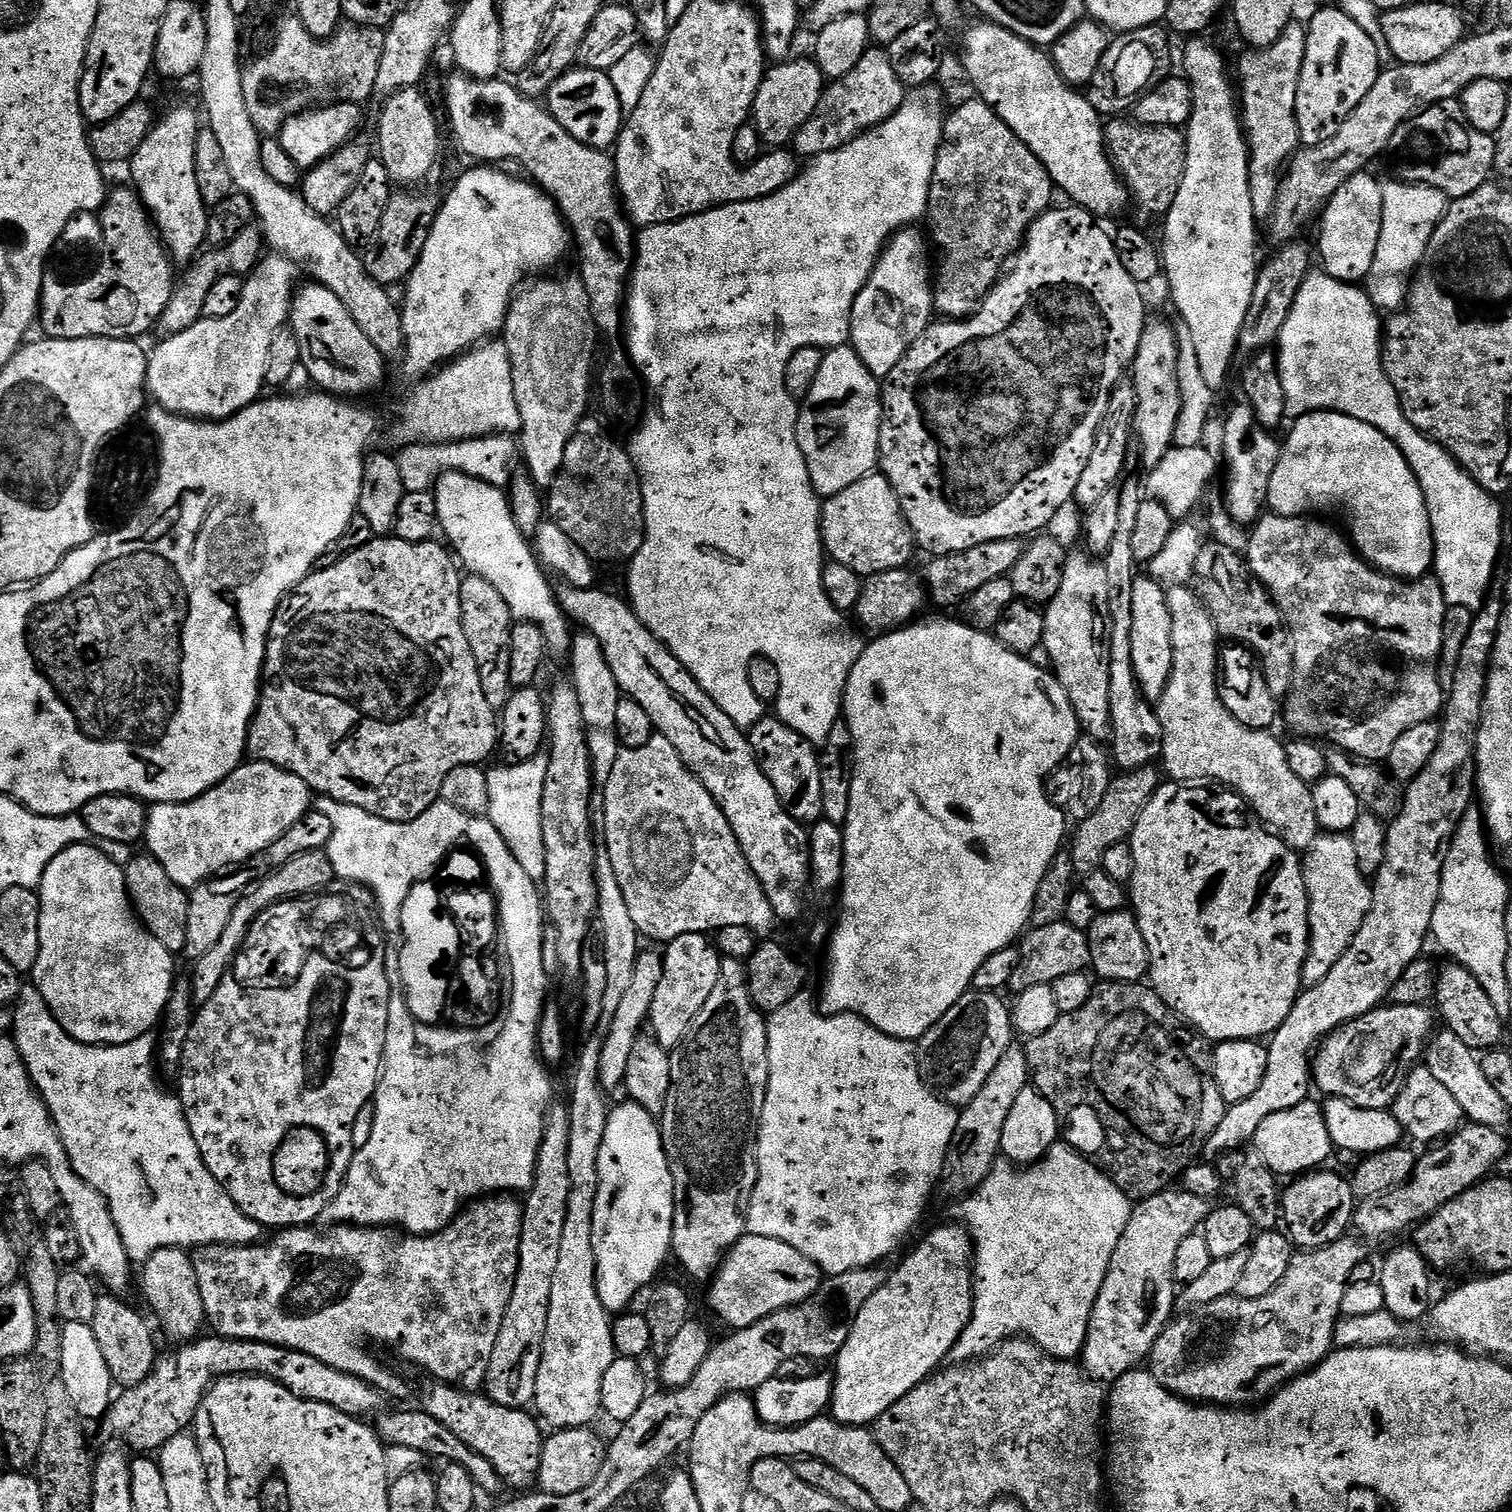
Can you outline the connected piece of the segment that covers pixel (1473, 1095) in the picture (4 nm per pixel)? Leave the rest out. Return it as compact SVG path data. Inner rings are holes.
M1447 1030L1437 1031L1431 1037L1426 1049L1427 1075L1437 1082L1443 1081L1445 1079L1443 1076L1452 1076L1452 1084L1449 1083L1447 1089L1456 1099L1456 1108L1464 1111L1468 1115L1467 1119L1473 1124L1504 1130L1508 1124L1510 1105L1502 1098L1500 1091L1493 1086L1486 1068L1480 1064L1468 1064L1467 1056L1470 1056L1469 1049L1464 1047L1463 1042L1454 1033ZM1468 1080L1473 1080L1476 1084L1468 1084Z

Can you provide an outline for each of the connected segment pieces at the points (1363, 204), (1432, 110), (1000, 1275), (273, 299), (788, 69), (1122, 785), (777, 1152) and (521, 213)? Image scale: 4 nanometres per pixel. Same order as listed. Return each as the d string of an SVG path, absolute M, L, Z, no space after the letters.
M1367 171L1359 172L1350 177L1329 200L1327 208L1322 213L1320 224L1320 252L1318 248L1318 260L1322 263L1324 271L1342 283L1355 285L1357 282L1367 281L1370 274L1370 266L1374 266L1374 250L1378 250L1378 242L1382 234L1382 190L1381 181L1368 176Z
M1459 99L1438 102L1398 126L1390 145L1390 156L1400 167L1399 179L1409 184L1425 184L1452 200L1461 200L1489 183L1493 175L1495 139L1474 130Z
M1058 1142L1049 1150L1043 1160L1037 1160L1035 1164L1013 1166L1008 1162L997 1163L992 1173L981 1182L980 1187L967 1198L961 1199L959 1204L961 1216L959 1219L966 1225L974 1249L972 1317L966 1330L962 1330L958 1342L952 1348L951 1359L956 1362L978 1360L980 1357L988 1355L989 1352L993 1352L1004 1341L1021 1336L1033 1340L1049 1356L1057 1356L1059 1360L1075 1361L1084 1351L1084 1339L1090 1322L1090 1314L1094 1310L1098 1290L1102 1290L1102 1282L1106 1278L1110 1258L1114 1258L1114 1246L1118 1246L1118 1238L1122 1238L1122 1230L1126 1230L1126 1222L1134 1207L1133 1201L1129 1200L1126 1193L1091 1159L1081 1156L1076 1149L1068 1147L1067 1144Z
M279 254L265 255L260 263L257 264L256 269L245 279L244 289L242 290L242 302L238 302L238 310L234 310L234 314L230 314L226 318L218 318L217 320L202 318L194 326L190 326L190 330L182 330L182 334L174 334L173 336L161 339L159 341L161 344L156 349L151 349L148 361L148 382L146 388L149 393L152 391L152 396L156 399L155 403L163 408L164 411L174 412L177 416L186 416L193 420L206 420L209 422L226 420L228 417L242 411L242 409L249 408L251 404L257 403L262 396L260 391L265 391L266 388L264 383L266 378L266 358L270 358L270 346L274 343L274 338L290 320L294 299L292 271L294 271L294 265L291 260L287 260L287 258Z
M789 58L776 62L765 71L758 86L758 94L752 103L751 123L756 125L758 134L765 145L784 146L793 139L796 131L818 110L820 99L826 87L826 77L815 59L796 60Z
M1155 767L1138 768L1134 772L1127 772L1118 775L1111 781L1109 789L1106 790L1102 803L1085 820L1079 821L1075 825L1076 833L1071 833L1070 844L1072 840L1072 865L1076 871L1076 876L1088 876L1092 871L1099 869L1102 864L1101 857L1095 848L1101 853L1110 850L1110 846L1118 846L1125 843L1131 837L1134 826L1142 814L1142 810L1150 802L1150 798L1156 793L1156 789L1162 783L1162 776L1159 771L1156 773Z
M805 990L799 992L794 998L790 998L790 1002L786 1002L786 1006L782 1006L778 1011L771 1013L767 1017L768 1021L768 1089L764 1095L764 1105L762 1106L762 1114L760 1115L760 1130L756 1138L756 1165L760 1171L760 1180L756 1183L756 1189L752 1191L752 1200L748 1203L748 1227L747 1231L754 1236L769 1236L773 1233L782 1242L786 1242L790 1246L794 1246L794 1250L802 1250L802 1254L806 1254L806 1258L814 1261L820 1267L821 1273L828 1276L837 1276L838 1274L846 1274L846 1270L858 1270L859 1268L870 1268L879 1265L880 1260L887 1258L891 1252L896 1252L904 1244L904 1239L915 1230L920 1224L920 1219L924 1216L924 1211L928 1208L928 1199L932 1196L932 1191L938 1188L944 1175L944 1159L948 1153L950 1142L954 1138L954 1130L958 1126L959 1111L947 1100L941 1098L937 1093L933 1092L924 1082L923 1076L920 1074L920 1061L918 1059L918 1048L911 1040L899 1040L893 1036L887 1036L882 1030L878 1030L870 1022L866 1022L862 1016L853 1016L845 1014L843 1016L829 1016L818 1007L818 1000L810 994L811 991Z
M492 166L472 167L476 168L470 169L453 186L452 193L448 197L443 197L436 220L433 222L432 228L429 230L429 236L426 238L424 249L421 250L421 256L406 281L408 297L405 298L404 304L402 300L400 317L402 318L402 330L404 331L404 343L406 345L406 355L403 357L403 360L405 359L404 372L408 376L416 376L415 378L427 377L429 374L435 373L441 366L455 361L469 349L473 349L477 345L485 343L489 338L495 337L504 327L504 320L508 317L508 308L512 305L513 296L516 295L521 285L525 283L524 275L527 272L540 272L543 268L552 268L567 254L568 248L570 252L570 229L564 217L560 215L560 209L544 193L543 188L524 178L508 177Z

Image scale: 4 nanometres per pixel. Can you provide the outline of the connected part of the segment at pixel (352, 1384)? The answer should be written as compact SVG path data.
M204 1334L199 1338L184 1342L179 1345L177 1352L168 1352L157 1359L152 1367L152 1374L137 1388L125 1388L109 1404L107 1412L102 1417L104 1432L112 1440L121 1440L132 1448L137 1448L137 1453L152 1454L163 1448L170 1438L187 1433L196 1423L196 1415L202 1406L204 1396L217 1380L225 1376L265 1376L268 1380L278 1382L290 1390L300 1400L322 1402L342 1410L347 1416L368 1418L371 1412L379 1413L386 1403L383 1392L379 1392L372 1384L354 1374L346 1374L342 1370L334 1370L334 1366L326 1366L326 1362L318 1362L318 1358L310 1358L310 1354L302 1354L298 1350L290 1350L282 1346L274 1346L266 1342L253 1340L235 1340L215 1334Z

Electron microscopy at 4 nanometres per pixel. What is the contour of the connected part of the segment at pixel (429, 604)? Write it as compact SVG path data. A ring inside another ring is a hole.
M374 538L366 546L342 558L338 566L313 571L285 599L276 611L268 631L260 703L252 717L252 726L248 729L246 752L253 761L273 764L302 778L308 783L309 789L320 796L329 796L343 804L358 806L390 822L406 823L426 814L426 810L430 810L430 806L440 800L442 778L446 778L450 770L467 764L483 765L484 759L498 748L501 734L498 712L490 706L490 702L486 702L486 694L482 694L478 662L474 662L474 650L470 650L470 642L466 642L466 630L462 630L462 572L453 553L443 543L436 543L435 539L415 544L395 538Z

